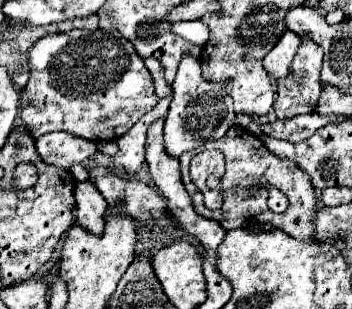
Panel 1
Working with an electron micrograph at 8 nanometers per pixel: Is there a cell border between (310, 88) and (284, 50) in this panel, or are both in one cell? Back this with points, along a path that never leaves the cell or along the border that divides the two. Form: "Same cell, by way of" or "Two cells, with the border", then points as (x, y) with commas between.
Two cells, with the border (275, 81), (288, 76), (290, 73), (292, 60), (298, 51), (298, 46), (301, 44), (301, 37)

